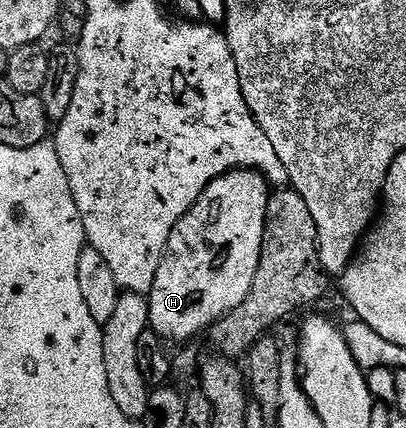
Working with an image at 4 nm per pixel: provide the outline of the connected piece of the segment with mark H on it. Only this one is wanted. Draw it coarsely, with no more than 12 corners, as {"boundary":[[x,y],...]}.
{"boundary":[[219,175],[175,223],[149,329],[189,343],[247,299],[271,186]]}

